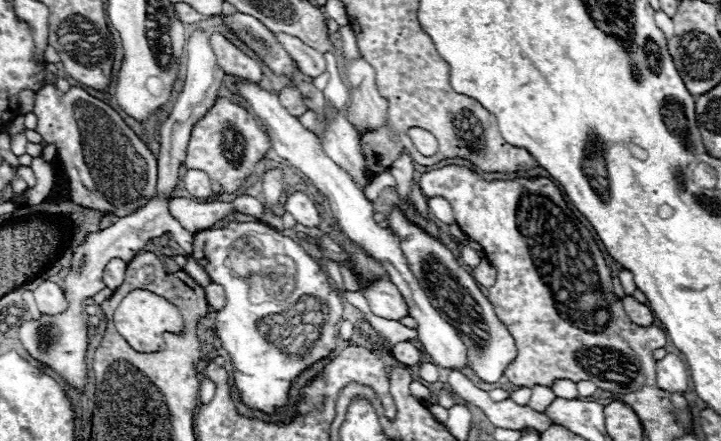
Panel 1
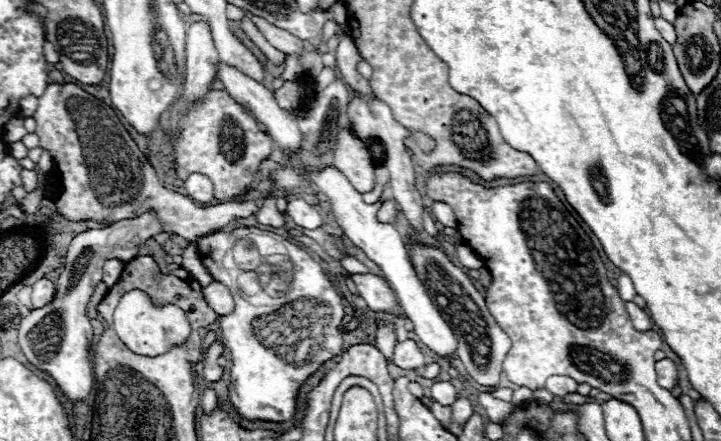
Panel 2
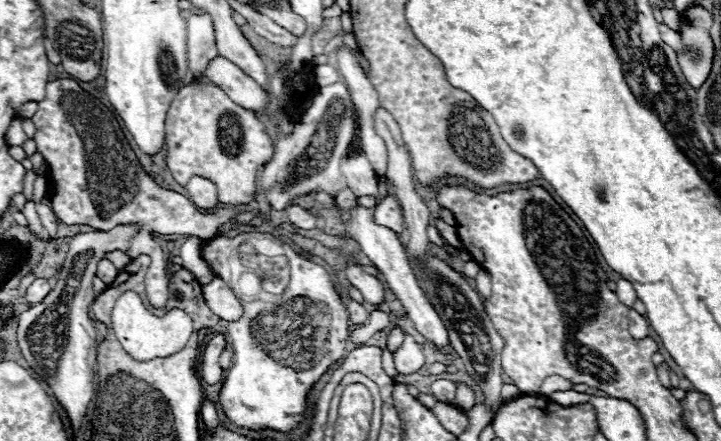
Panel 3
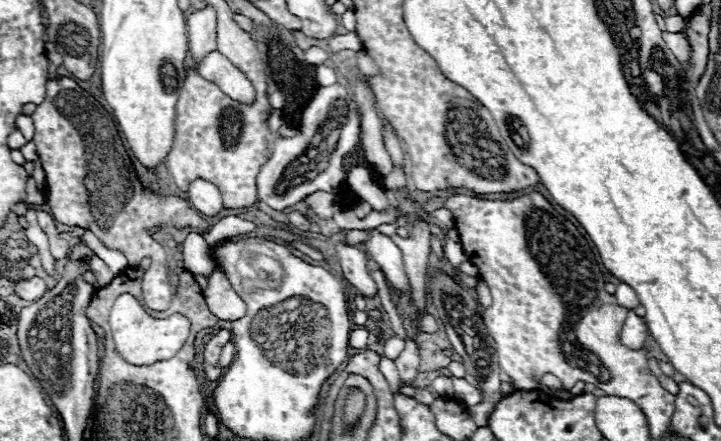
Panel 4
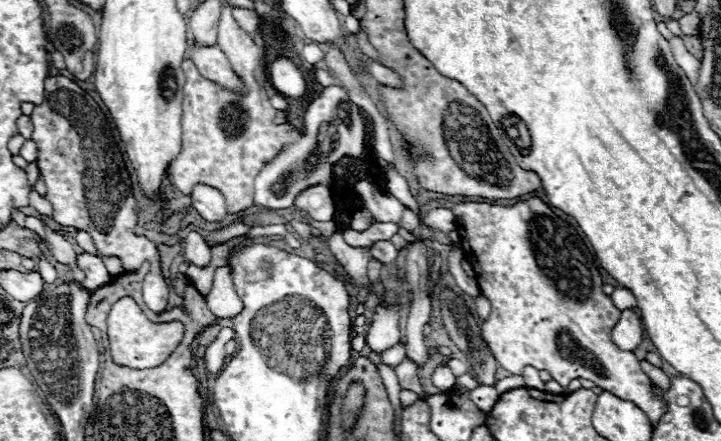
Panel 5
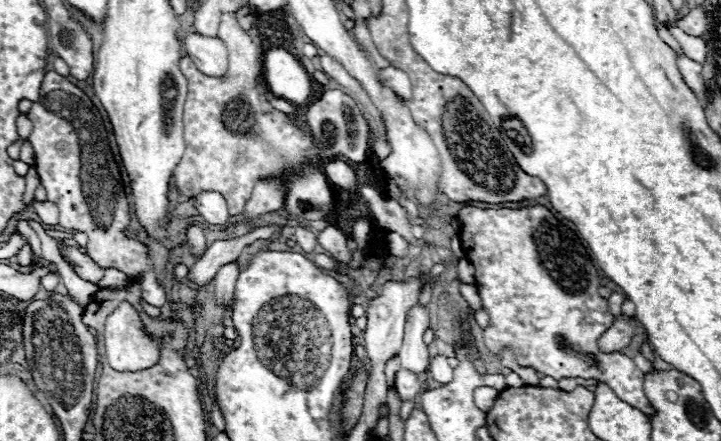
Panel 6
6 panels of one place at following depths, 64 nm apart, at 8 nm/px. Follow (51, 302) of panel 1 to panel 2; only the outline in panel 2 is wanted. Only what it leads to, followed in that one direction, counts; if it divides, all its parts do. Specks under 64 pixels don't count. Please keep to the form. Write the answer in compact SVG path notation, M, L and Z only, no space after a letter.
M46 278L38 280L32 286L32 304L36 308L42 308L42 304L46 304L46 302L50 302L54 298L54 292L56 292L56 288L54 288L54 284L50 280L46 280Z

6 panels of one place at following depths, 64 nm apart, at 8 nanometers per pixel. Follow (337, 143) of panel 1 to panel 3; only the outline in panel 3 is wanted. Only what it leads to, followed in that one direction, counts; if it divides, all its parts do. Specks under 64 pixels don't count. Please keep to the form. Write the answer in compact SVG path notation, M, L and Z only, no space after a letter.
M364 152L360 154L352 154L342 158L342 174L346 178L348 188L356 194L356 196L374 196L380 202L380 190L378 190L378 180L376 180L376 172L370 166L368 158L364 156Z

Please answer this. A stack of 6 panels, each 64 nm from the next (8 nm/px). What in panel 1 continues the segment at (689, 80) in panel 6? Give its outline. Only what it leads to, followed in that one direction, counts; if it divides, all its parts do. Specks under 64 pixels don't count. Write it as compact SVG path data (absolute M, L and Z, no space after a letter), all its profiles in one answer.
M660 10L660 12L656 12L654 20L656 20L658 28L664 32L664 36L666 36L666 38L672 38L672 36L674 36L674 24L672 24L672 20L670 20L662 10Z

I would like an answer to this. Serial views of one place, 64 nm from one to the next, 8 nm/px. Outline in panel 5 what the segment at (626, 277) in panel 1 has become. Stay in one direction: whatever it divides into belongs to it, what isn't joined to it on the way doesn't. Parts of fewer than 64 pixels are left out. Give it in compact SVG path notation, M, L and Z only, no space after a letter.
M616 288L610 298L612 298L612 304L614 304L618 310L626 310L626 308L636 306L636 300L634 300L632 292L626 290L626 288Z

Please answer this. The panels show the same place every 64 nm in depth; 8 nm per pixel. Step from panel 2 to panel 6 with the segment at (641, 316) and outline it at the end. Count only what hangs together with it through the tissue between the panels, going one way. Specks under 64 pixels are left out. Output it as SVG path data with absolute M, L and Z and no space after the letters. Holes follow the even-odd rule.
M620 316L618 322L614 322L612 328L608 328L600 338L598 338L598 348L604 352L619 351L630 345L636 330L636 318L628 318L628 316ZM606 340L606 344L604 344Z

